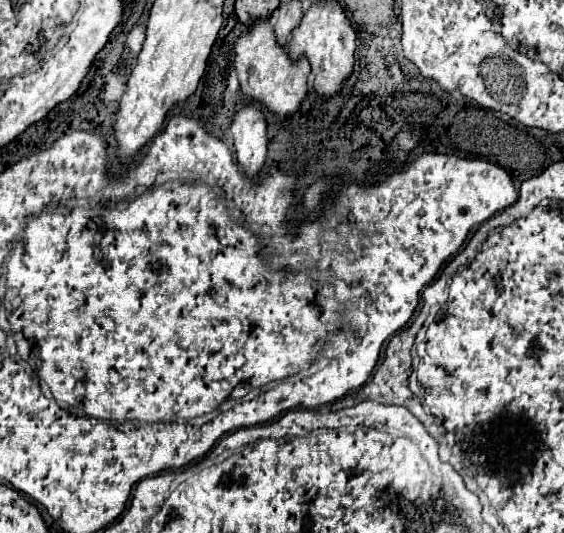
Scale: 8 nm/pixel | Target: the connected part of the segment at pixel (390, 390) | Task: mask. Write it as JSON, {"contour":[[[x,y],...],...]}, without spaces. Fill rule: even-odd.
{"contour":[[[417,317],[417,321],[413,321],[413,325],[401,333],[397,333],[387,351],[385,351],[385,361],[381,363],[381,367],[375,369],[375,373],[371,375],[371,379],[361,387],[357,389],[355,393],[347,395],[341,403],[343,405],[349,405],[349,403],[359,403],[363,399],[371,399],[371,401],[377,401],[377,403],[395,403],[395,405],[403,405],[405,407],[405,387],[409,387],[409,375],[413,371],[413,355],[411,355],[411,347],[413,347],[413,341],[415,341],[415,335],[417,335],[417,329],[421,329],[421,317]]]}

